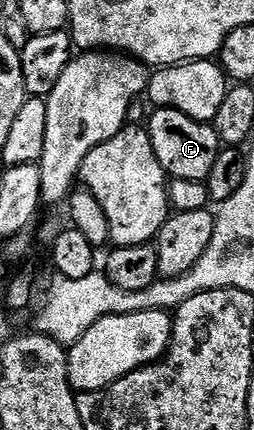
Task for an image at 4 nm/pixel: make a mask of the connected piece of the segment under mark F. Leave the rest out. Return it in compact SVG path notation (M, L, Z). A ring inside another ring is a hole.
M153 108L149 113L147 131L151 146L155 150L155 158L159 158L159 166L163 166L166 177L175 180L208 181L211 166L215 166L215 158L219 158L223 147L212 123L187 118L187 114L179 110Z

